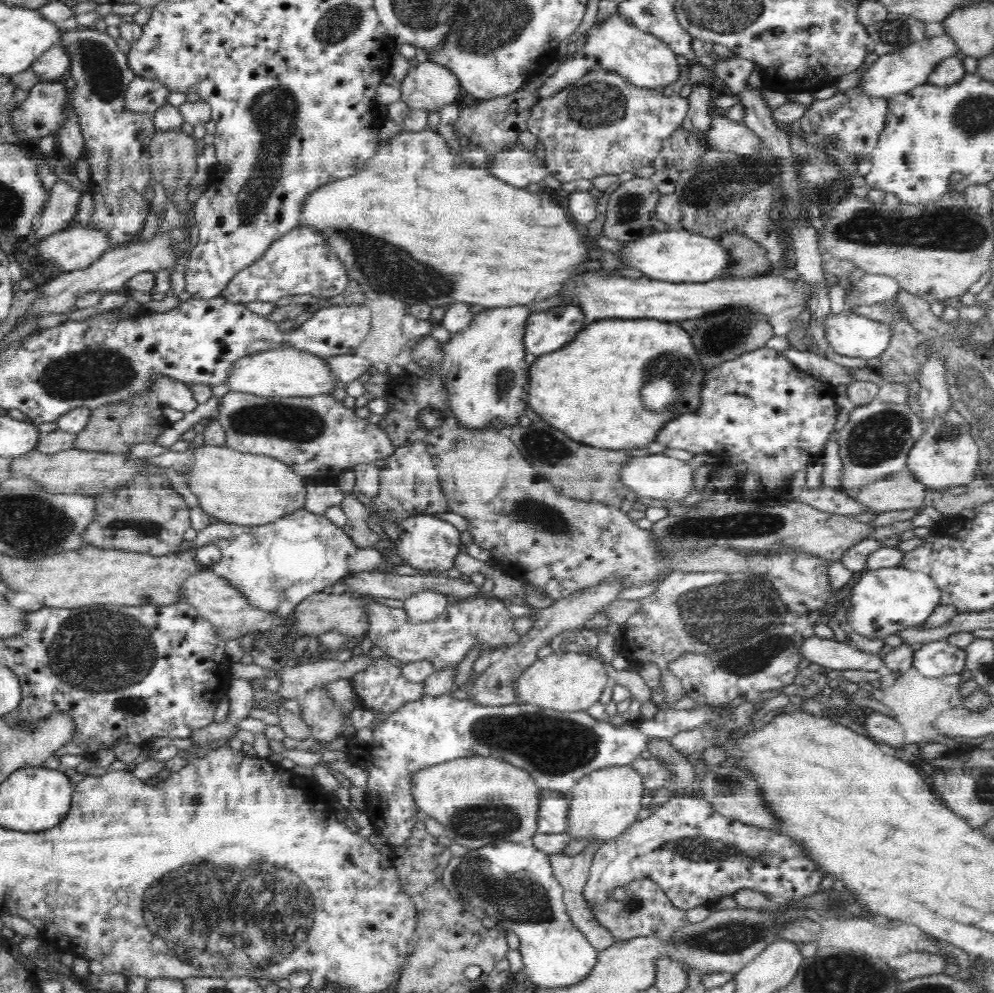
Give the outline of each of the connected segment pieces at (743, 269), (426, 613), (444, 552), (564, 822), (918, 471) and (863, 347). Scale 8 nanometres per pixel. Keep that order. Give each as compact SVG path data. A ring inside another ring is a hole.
M741 234L721 235L718 241L726 245L736 259L735 266L722 278L731 276L754 276L756 274L768 274L768 264L763 258L763 249L743 238Z
M426 589L411 594L404 600L404 609L413 622L428 622L442 614L452 597L440 591Z
M422 515L406 520L400 528L402 536L399 542L394 543L394 546L396 546L398 555L407 560L413 568L436 569L442 574L456 568L456 560L464 551L465 546L460 539L462 532L452 522L435 515Z
M547 793L540 802L538 832L566 832L570 828L570 806L570 795Z
M953 412L942 422L924 422L928 432L907 456L907 471L926 489L947 489L950 486L966 485L974 476L978 462L978 447L970 436L969 426L964 419Z
M844 310L826 318L828 340L833 351L864 359L879 357L890 344L892 326L865 316L852 316Z

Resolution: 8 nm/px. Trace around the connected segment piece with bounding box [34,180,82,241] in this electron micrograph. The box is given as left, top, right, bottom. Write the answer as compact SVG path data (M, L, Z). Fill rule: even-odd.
M61 180L56 182L52 190L54 194L37 220L39 226L34 230L36 240L50 238L77 222L81 192Z

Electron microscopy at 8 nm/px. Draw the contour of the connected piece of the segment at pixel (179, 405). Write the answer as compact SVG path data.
M160 378L156 384L156 390L151 391L164 406L169 406L184 414L196 412L200 401L196 399L194 391L189 386L180 382L172 382Z

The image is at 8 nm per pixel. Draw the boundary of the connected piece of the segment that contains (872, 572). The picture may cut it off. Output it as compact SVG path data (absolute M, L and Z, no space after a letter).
M904 565L870 569L851 589L852 610L848 612L849 630L868 638L883 639L908 626L926 622L942 602L942 587L930 575Z

